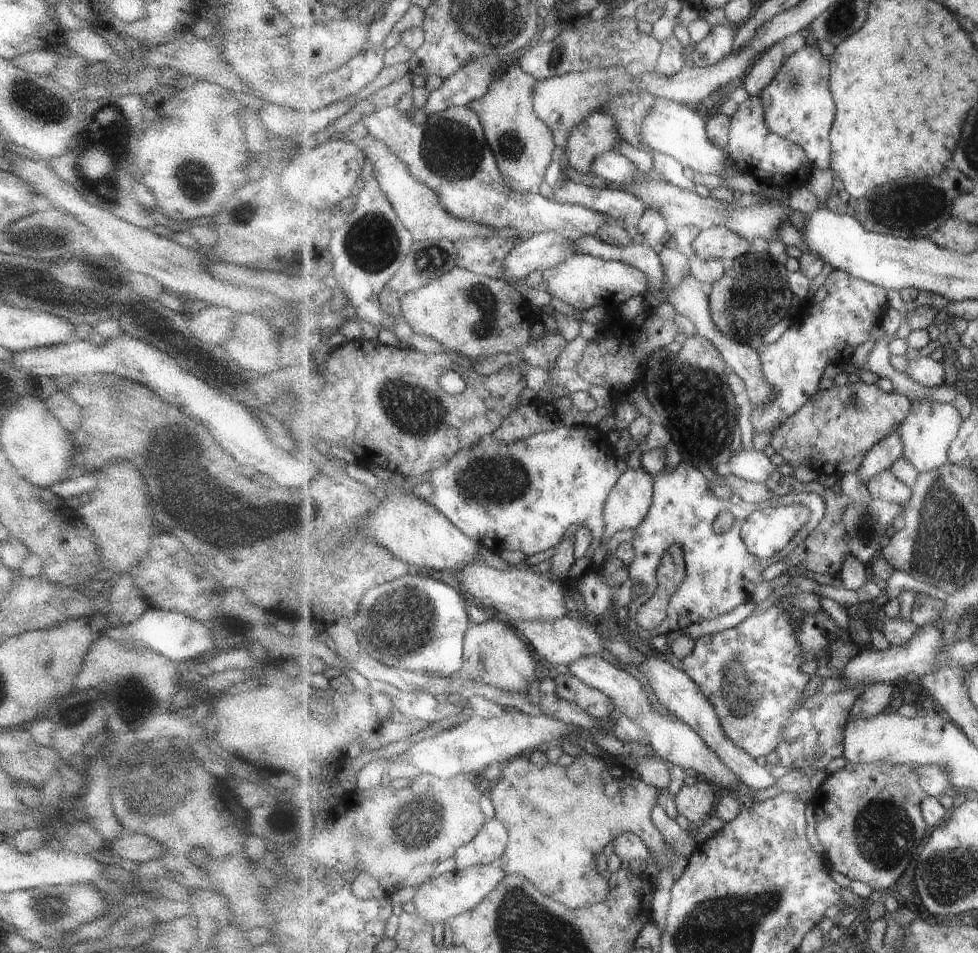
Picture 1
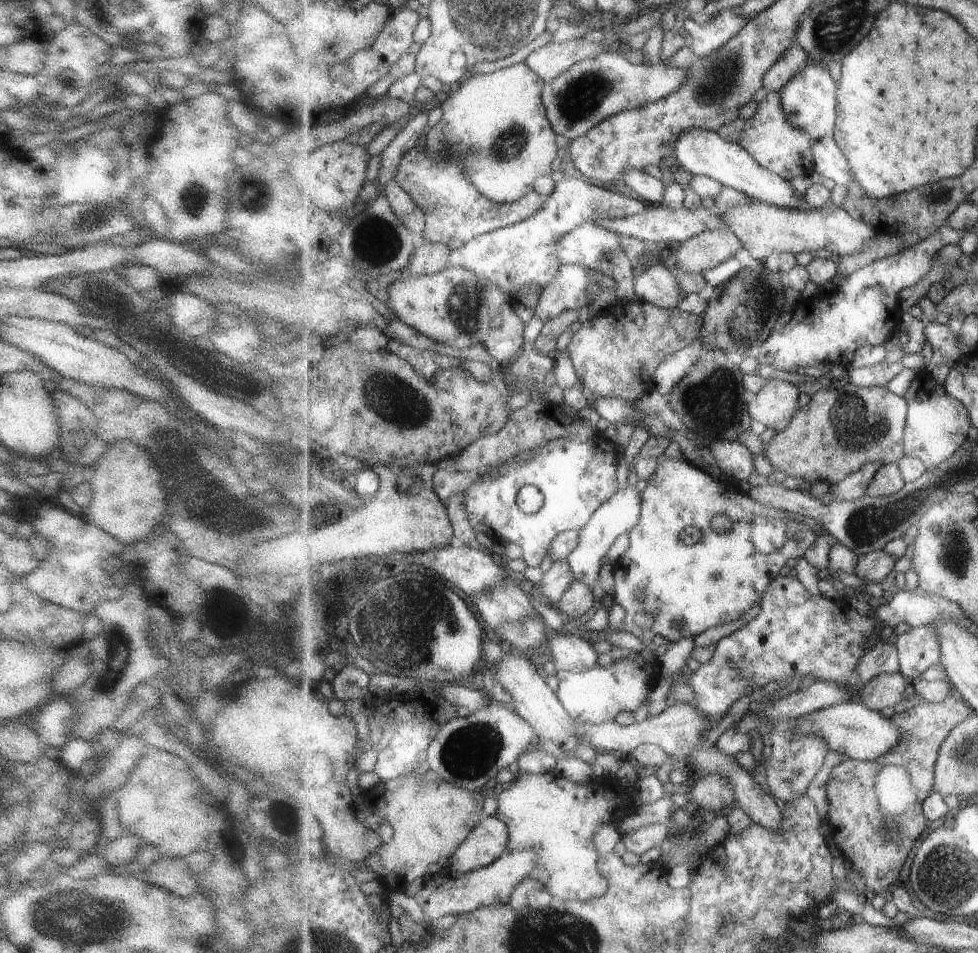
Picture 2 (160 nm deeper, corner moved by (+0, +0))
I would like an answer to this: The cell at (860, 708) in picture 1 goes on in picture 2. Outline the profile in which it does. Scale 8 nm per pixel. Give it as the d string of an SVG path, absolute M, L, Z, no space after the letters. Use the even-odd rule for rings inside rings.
M901 671L874 676L862 692L862 704L874 711L890 712L891 706L903 700L903 692L907 690L909 681Z

